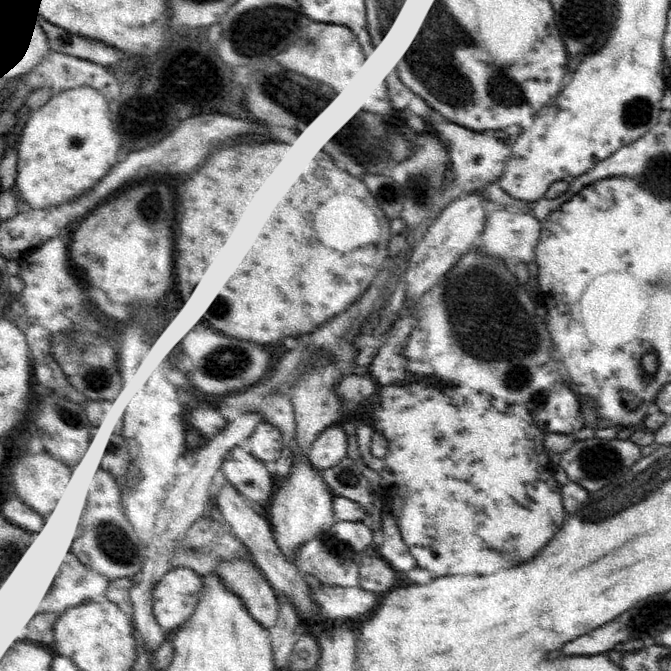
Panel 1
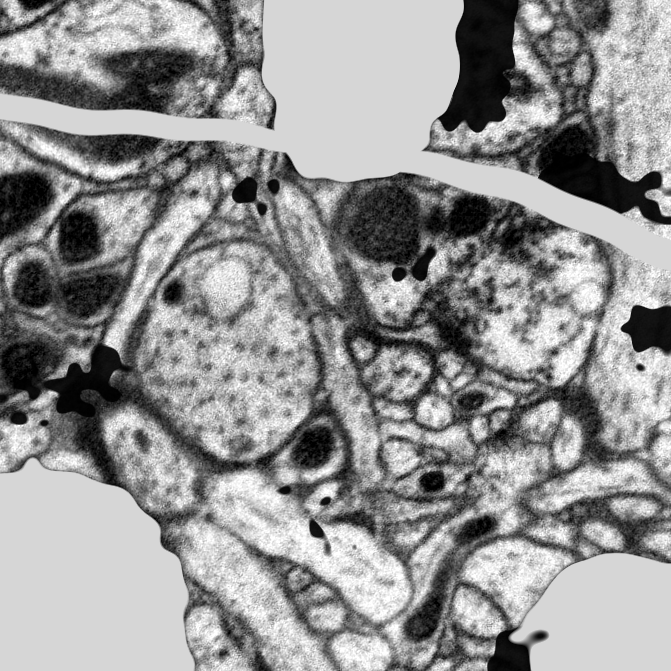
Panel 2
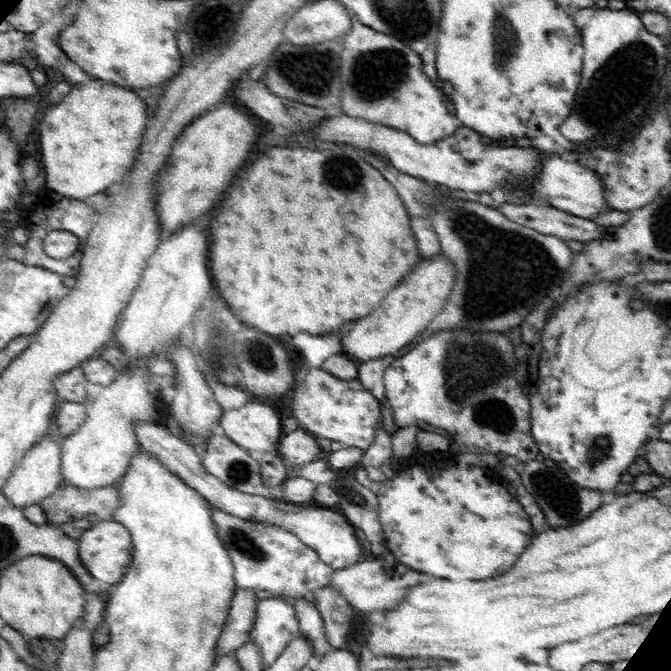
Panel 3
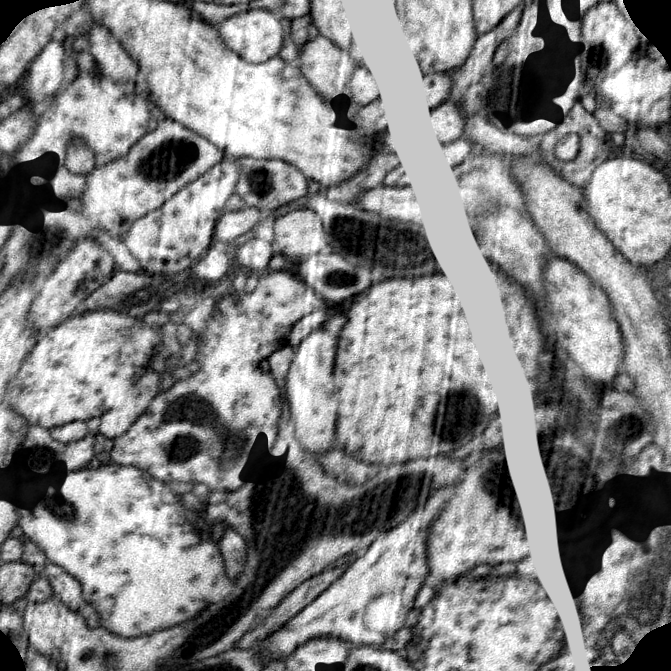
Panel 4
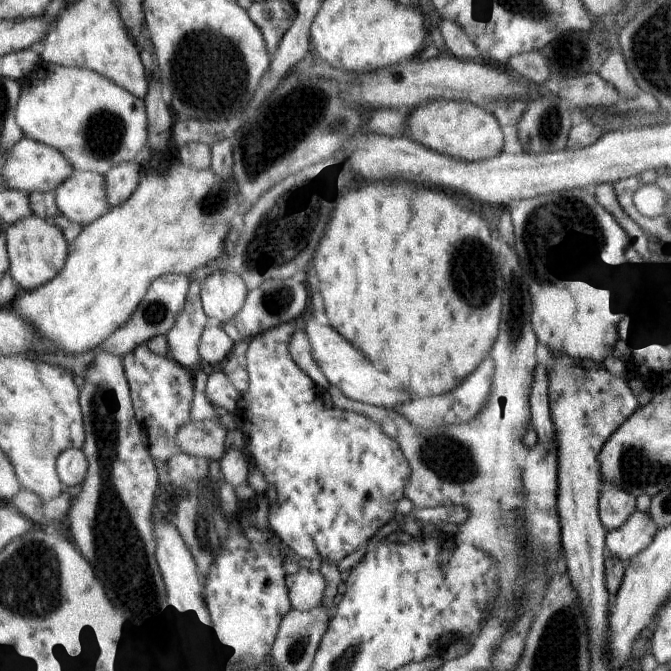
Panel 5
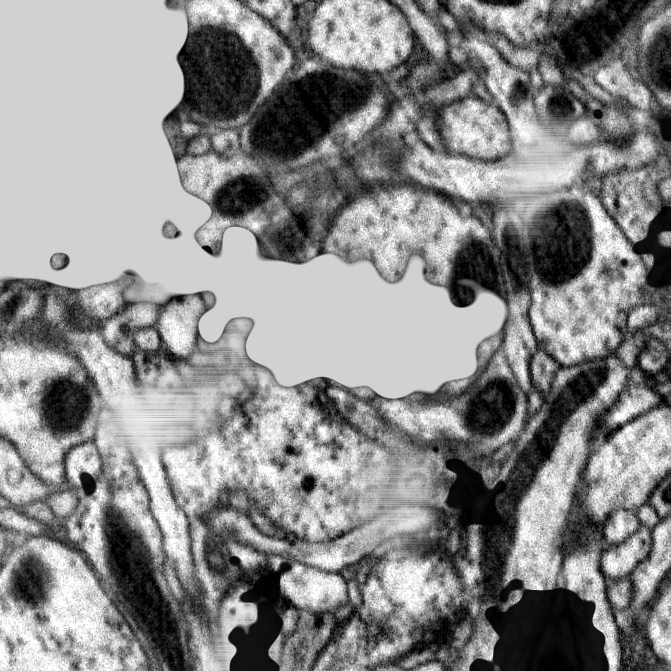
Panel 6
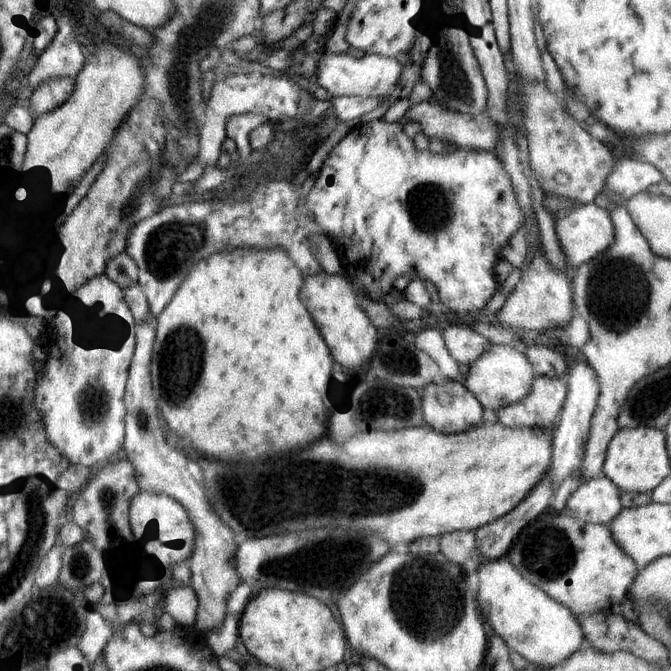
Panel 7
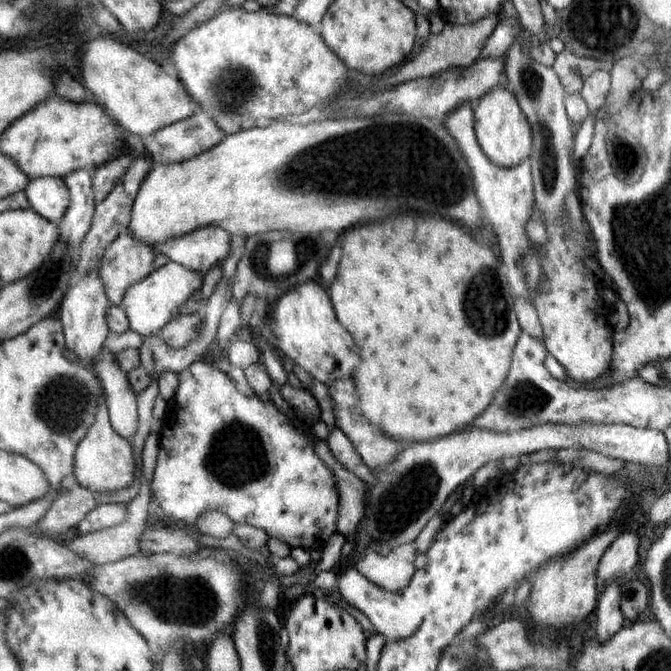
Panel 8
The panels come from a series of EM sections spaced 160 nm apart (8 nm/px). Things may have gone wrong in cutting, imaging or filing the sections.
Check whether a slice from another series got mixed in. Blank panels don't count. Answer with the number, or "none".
none

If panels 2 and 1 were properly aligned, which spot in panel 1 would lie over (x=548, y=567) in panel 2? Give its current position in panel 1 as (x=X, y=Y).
(x=244, y=631)

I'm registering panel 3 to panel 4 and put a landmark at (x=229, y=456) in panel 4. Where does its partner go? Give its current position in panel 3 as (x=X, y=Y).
(x=477, y=368)

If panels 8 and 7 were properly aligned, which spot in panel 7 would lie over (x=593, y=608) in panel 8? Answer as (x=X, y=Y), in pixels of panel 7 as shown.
(x=83, y=25)

